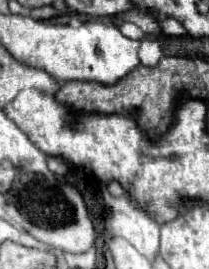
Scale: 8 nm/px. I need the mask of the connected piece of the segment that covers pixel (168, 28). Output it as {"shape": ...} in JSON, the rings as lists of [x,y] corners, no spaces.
{"shape":[[[169,16],[167,18],[159,18],[157,24],[159,24],[161,32],[167,34],[167,36],[183,36],[185,34],[185,28],[175,18],[169,18]]]}

